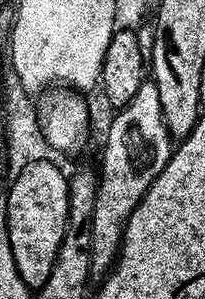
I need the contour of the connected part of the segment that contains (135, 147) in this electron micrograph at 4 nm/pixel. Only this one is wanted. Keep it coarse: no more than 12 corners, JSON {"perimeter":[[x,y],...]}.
{"perimeter":[[143,80],[106,130],[90,277],[117,261],[124,220],[172,153]]}

